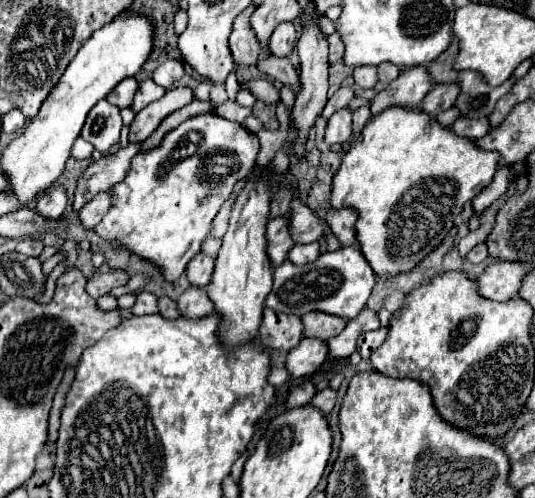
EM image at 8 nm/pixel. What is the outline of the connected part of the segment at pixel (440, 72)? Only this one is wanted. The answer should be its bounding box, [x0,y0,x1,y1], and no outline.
[427,41,457,83]

